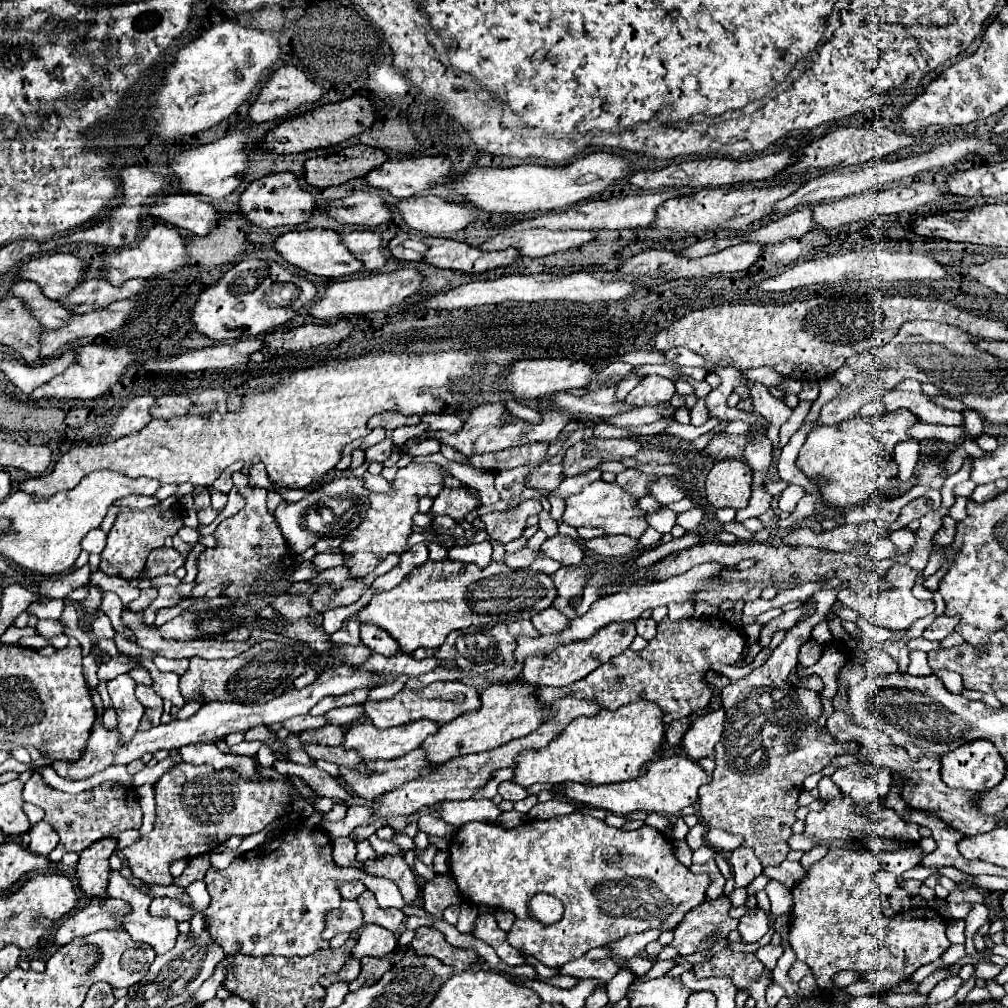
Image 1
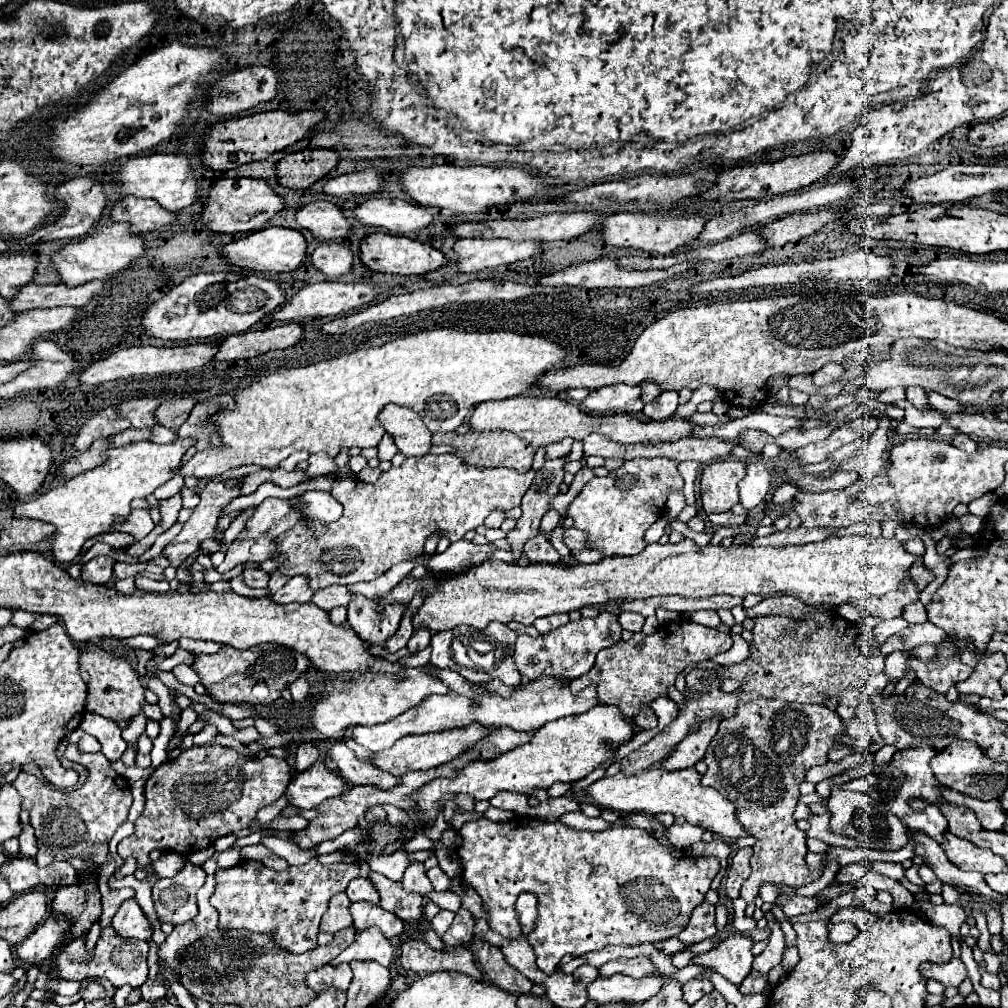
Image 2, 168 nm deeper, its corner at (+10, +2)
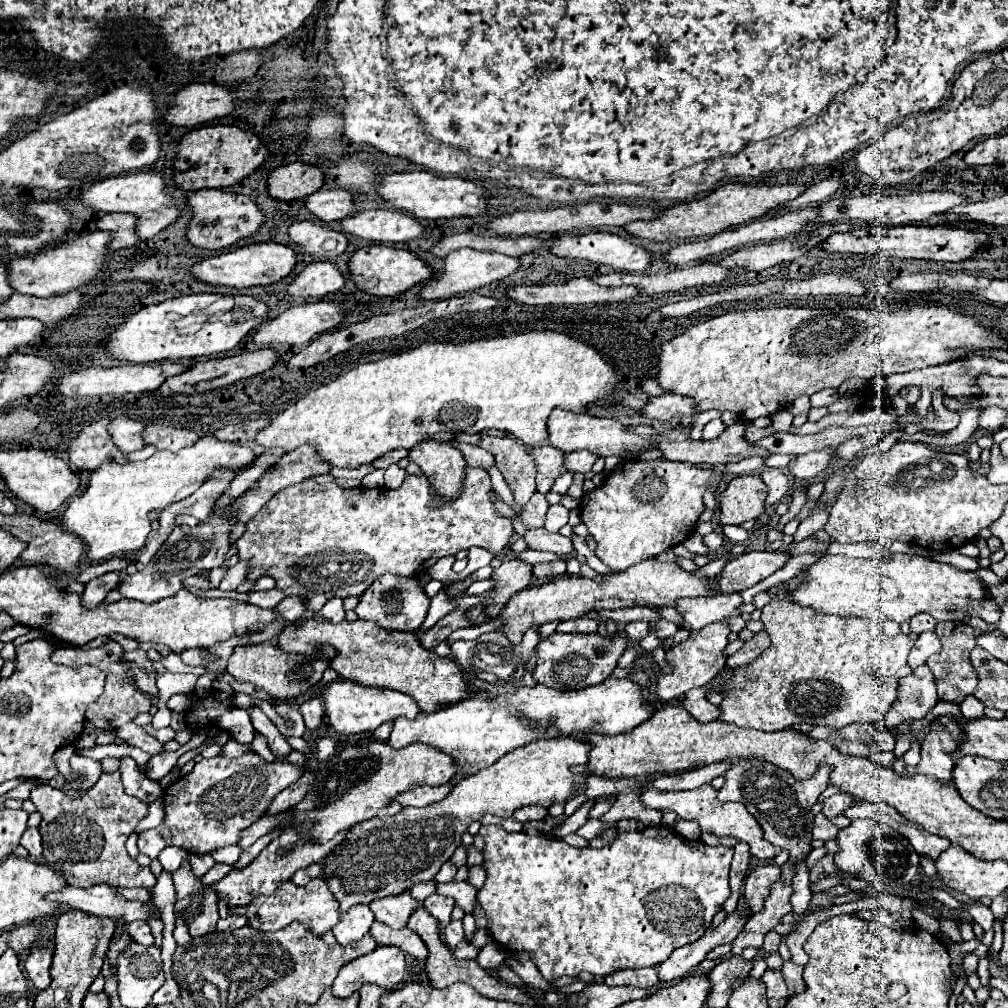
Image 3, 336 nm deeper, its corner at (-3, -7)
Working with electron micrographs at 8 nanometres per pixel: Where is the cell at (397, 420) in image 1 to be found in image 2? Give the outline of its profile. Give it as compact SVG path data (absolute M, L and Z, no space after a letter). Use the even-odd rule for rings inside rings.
M387 404L379 412L379 424L393 436L405 456L425 456L431 446L431 432L411 408Z

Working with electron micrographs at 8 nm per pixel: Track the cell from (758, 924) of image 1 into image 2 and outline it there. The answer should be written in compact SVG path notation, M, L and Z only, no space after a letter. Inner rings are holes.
M731 934L727 940L719 942L713 950L695 954L691 962L709 966L715 972L723 974L729 982L739 986L741 980L751 972L751 964L753 964L751 948L753 948L753 940L749 936Z

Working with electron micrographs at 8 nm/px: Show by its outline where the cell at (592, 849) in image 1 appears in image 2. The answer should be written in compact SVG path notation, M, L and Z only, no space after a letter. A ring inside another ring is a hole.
M515 816L507 824L501 824L479 818L463 824L459 834L461 846L457 848L457 854L463 870L461 878L483 898L491 930L507 940L519 938L523 932L515 914L515 900L521 892L537 894L539 918L535 940L531 940L531 936L527 936L527 940L537 956L537 968L545 974L553 974L565 954L581 956L609 944L655 944L677 936L685 928L693 908L703 902L703 896L719 870L719 860L713 856L677 860L645 830L619 824L605 832L589 832L565 826L561 820L547 822Z

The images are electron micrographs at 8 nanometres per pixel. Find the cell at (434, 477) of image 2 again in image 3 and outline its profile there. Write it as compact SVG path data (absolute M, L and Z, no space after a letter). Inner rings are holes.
M466 469L464 493L452 501L452 505L428 509L430 497L432 491L426 477L414 475L408 475L404 485L396 491L366 487L344 489L334 481L316 483L312 479L282 489L256 513L256 517L252 517L252 521L248 521L248 529L236 541L238 555L248 561L246 581L270 575L276 581L276 589L286 597L298 595L310 611L318 613L328 599L360 595L388 571L394 575L414 577L426 573L438 559L456 555L458 551L468 551L470 547L482 547L492 555L500 555L508 539L514 535L512 523L496 515L490 501L490 475L484 473L484 469Z

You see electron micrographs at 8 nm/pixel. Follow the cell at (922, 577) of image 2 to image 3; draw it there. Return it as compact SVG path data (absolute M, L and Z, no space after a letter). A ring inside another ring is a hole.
M918 613L918 617L912 617L912 619L910 619L910 629L912 629L916 635L920 635L920 633L924 633L924 631L934 631L934 627L936 627L936 619L932 619L932 617L926 615L926 613Z

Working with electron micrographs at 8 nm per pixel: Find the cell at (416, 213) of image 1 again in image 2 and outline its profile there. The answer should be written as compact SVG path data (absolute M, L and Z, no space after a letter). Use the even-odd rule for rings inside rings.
M371 198L355 208L355 216L365 226L381 226L397 234L419 232L433 224L433 214L399 198Z

